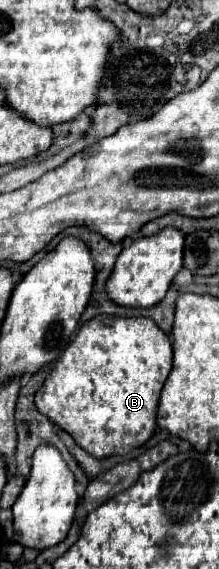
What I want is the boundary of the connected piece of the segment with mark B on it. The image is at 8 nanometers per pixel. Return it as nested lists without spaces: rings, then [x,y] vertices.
[[[99,315],[87,323],[81,325],[81,329],[77,331],[75,339],[69,343],[69,347],[61,353],[61,359],[53,365],[53,369],[49,371],[47,379],[43,381],[41,389],[35,393],[35,405],[37,409],[49,417],[53,423],[57,423],[63,431],[67,431],[89,455],[101,459],[101,457],[109,457],[109,455],[125,455],[129,453],[133,447],[143,445],[155,431],[155,417],[157,417],[157,403],[159,403],[159,395],[163,389],[163,383],[171,371],[171,341],[169,337],[157,327],[157,323],[149,317],[115,317],[115,315]]]

